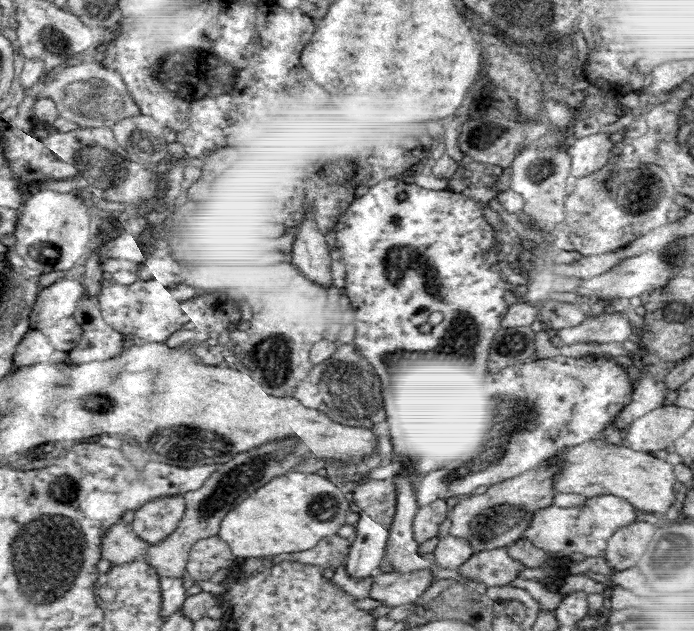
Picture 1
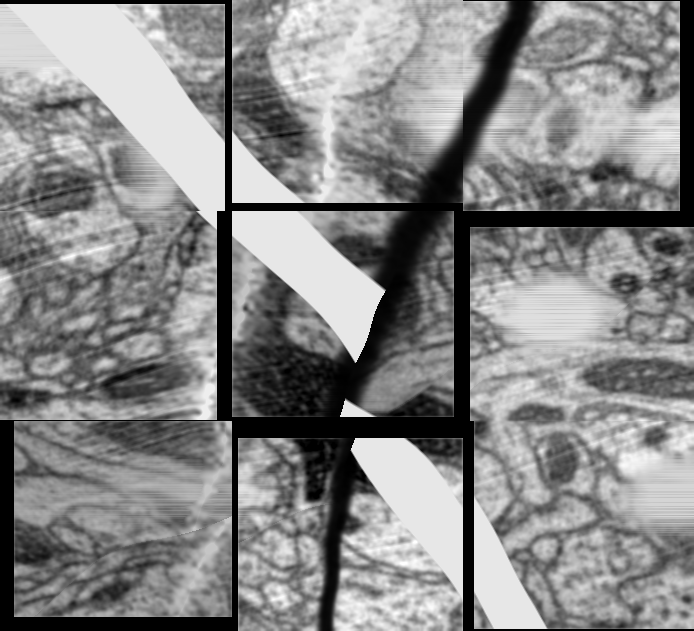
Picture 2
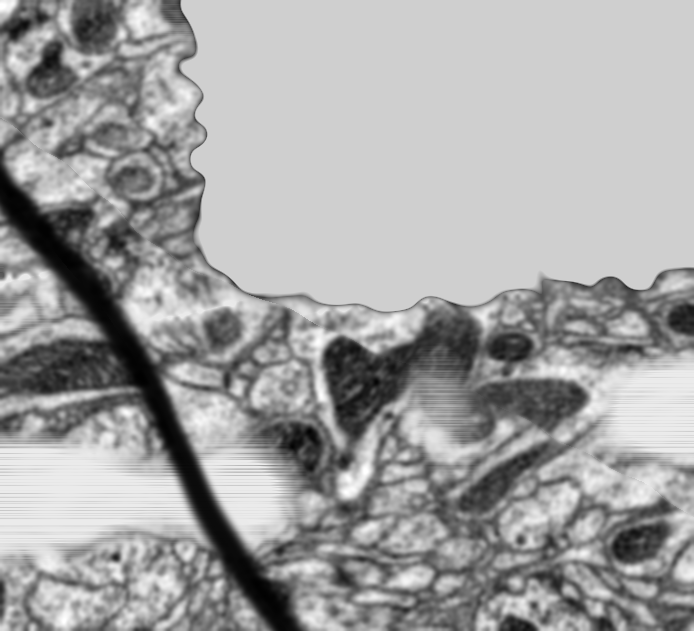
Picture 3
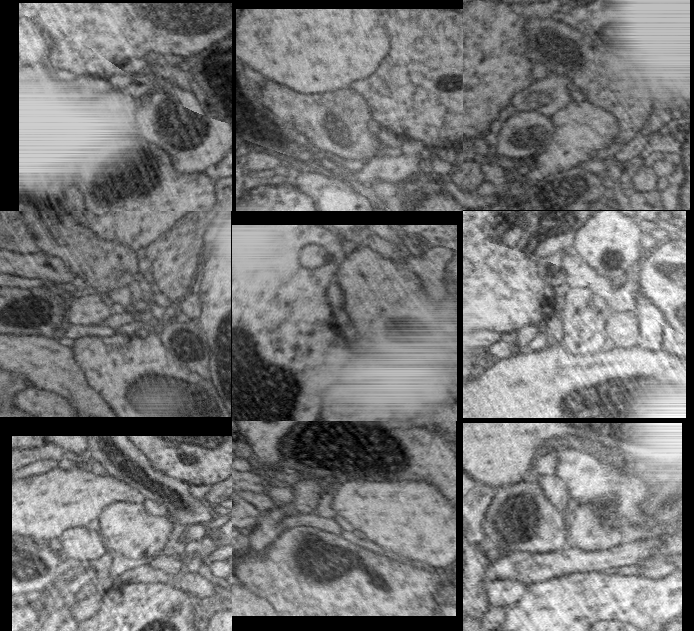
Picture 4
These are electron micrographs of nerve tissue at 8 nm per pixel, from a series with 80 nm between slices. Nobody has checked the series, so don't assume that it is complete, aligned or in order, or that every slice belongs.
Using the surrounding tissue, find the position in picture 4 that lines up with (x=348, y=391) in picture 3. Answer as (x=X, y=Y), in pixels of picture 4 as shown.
(x=279, y=420)

